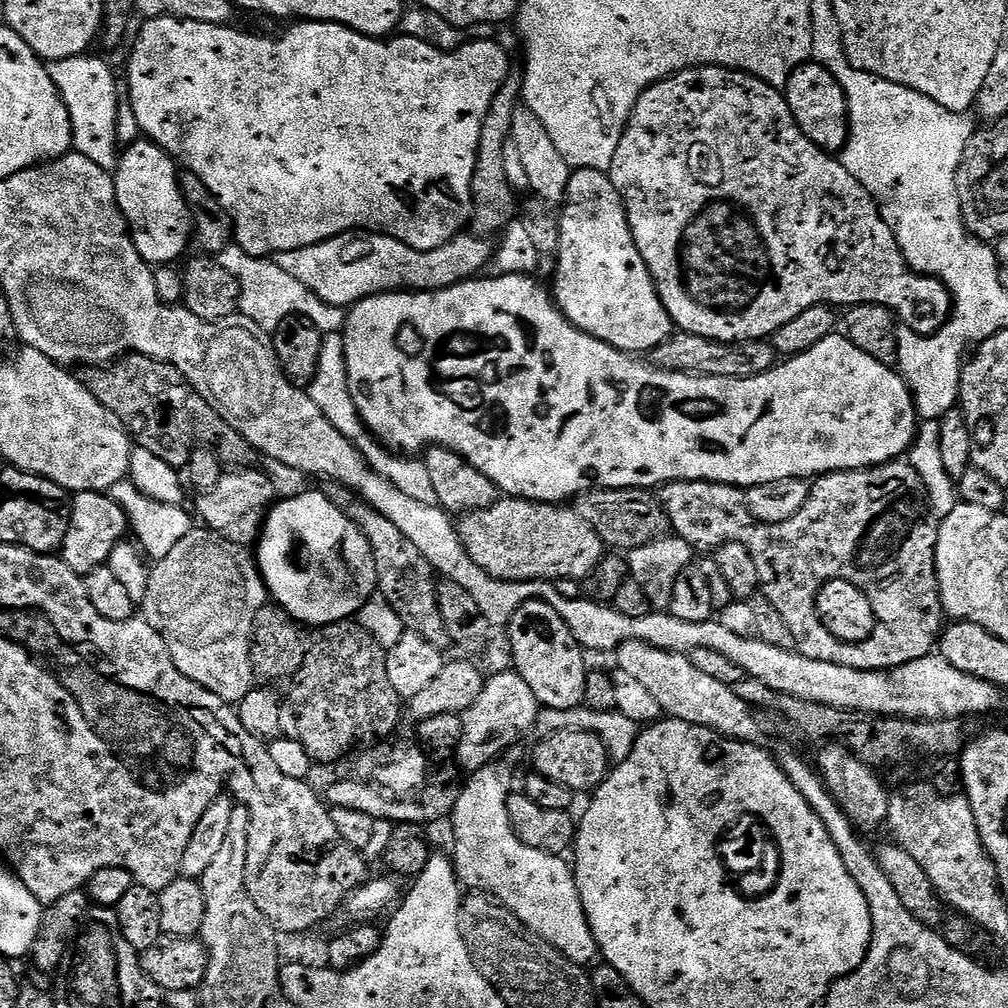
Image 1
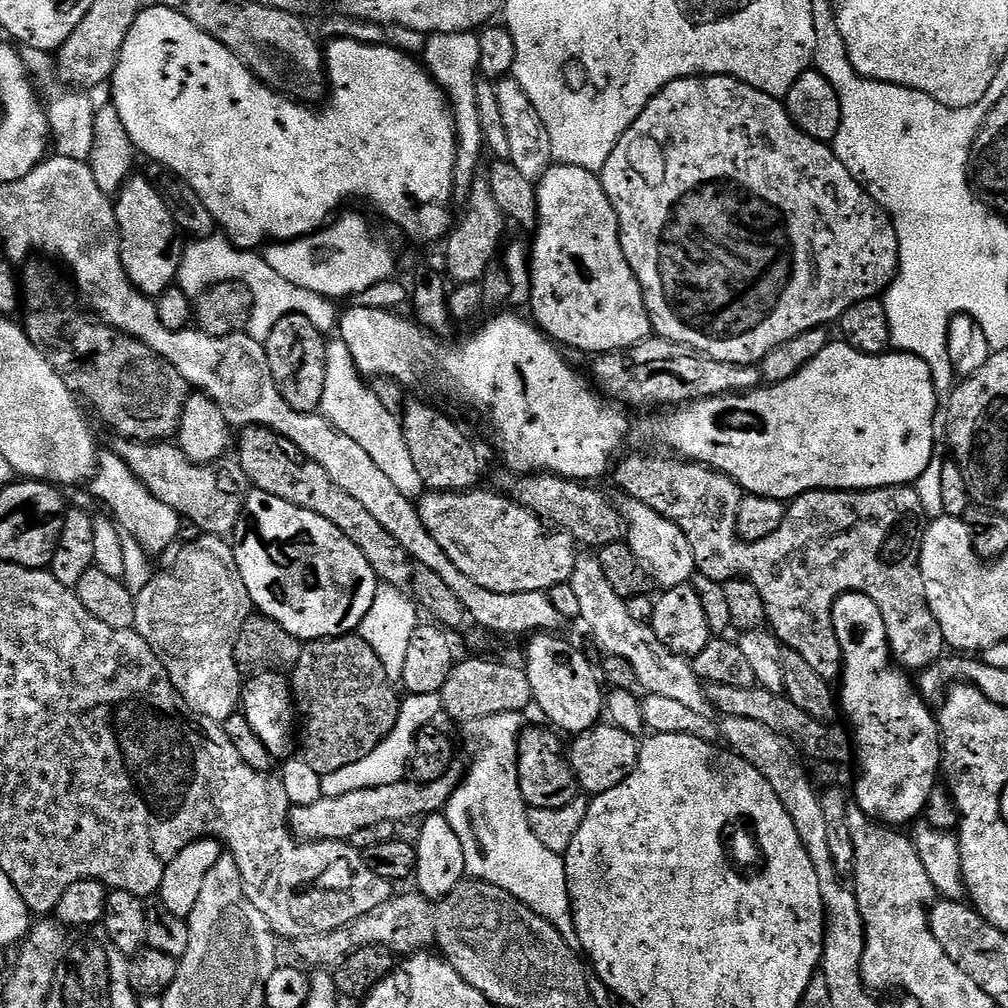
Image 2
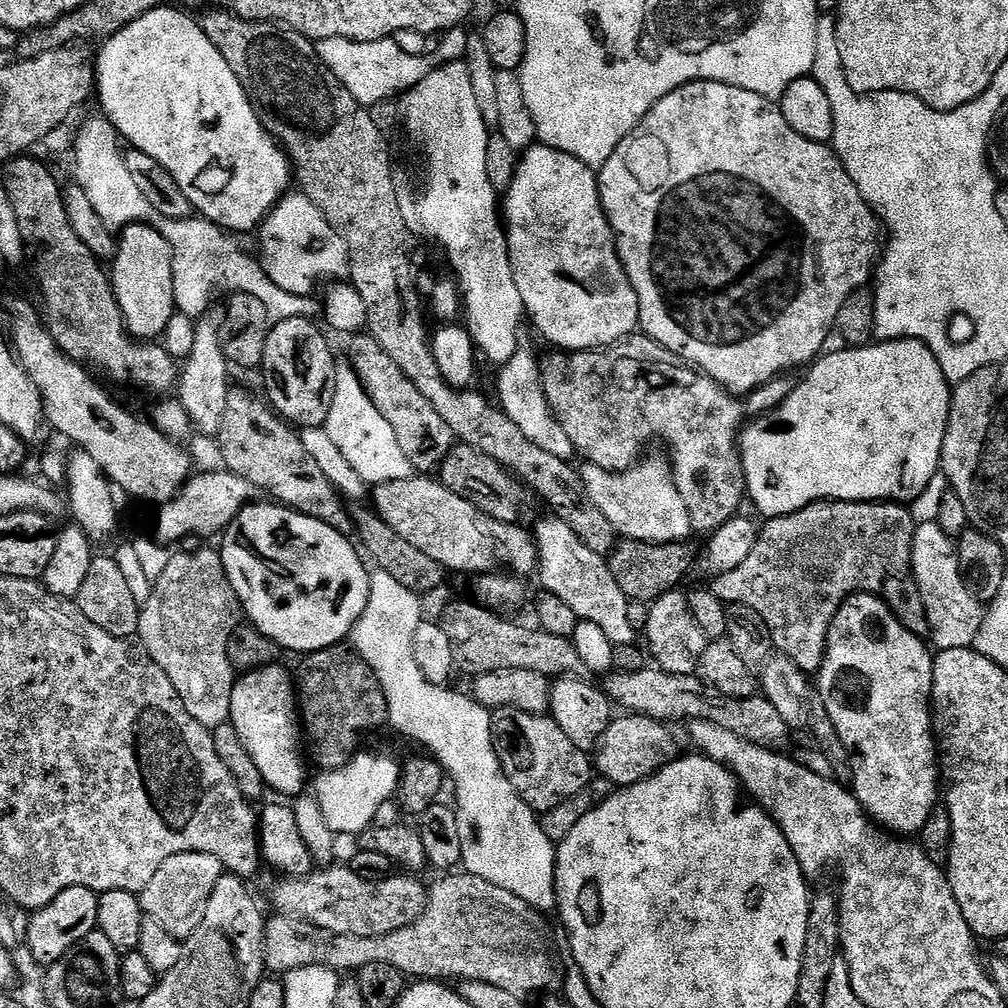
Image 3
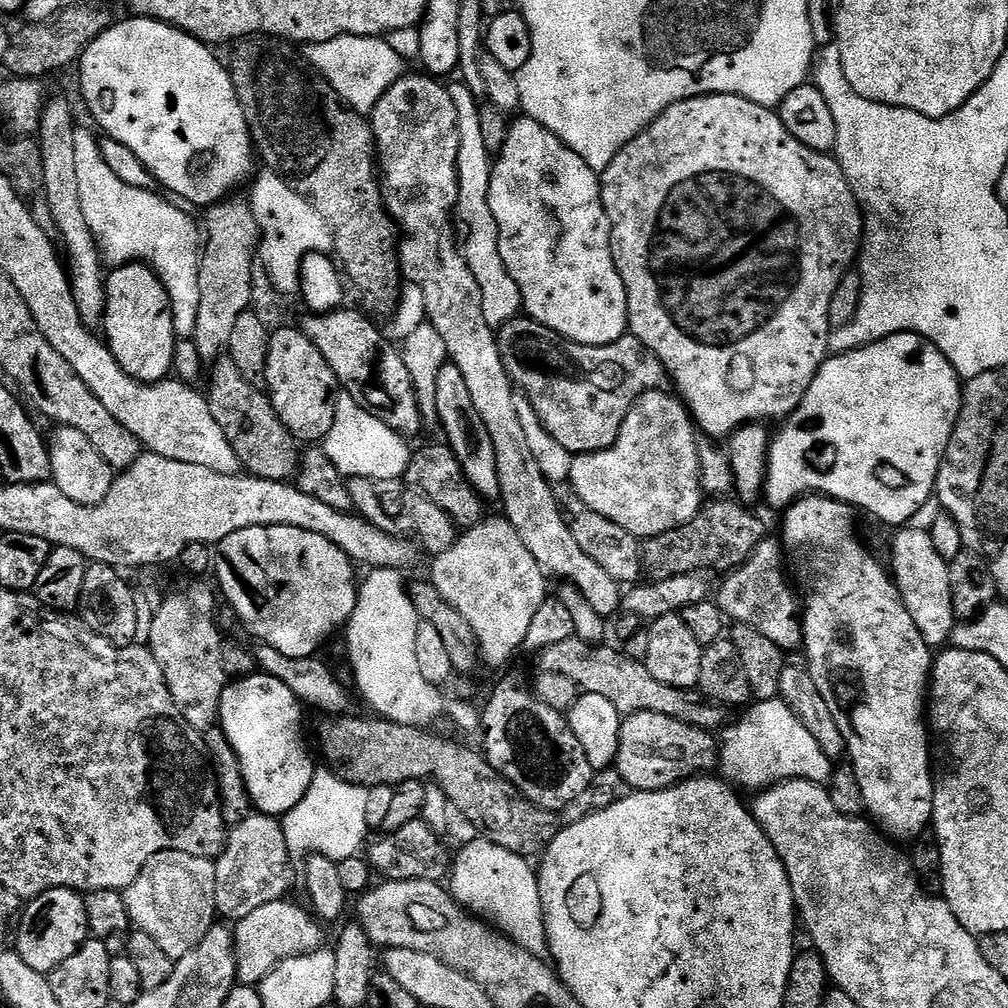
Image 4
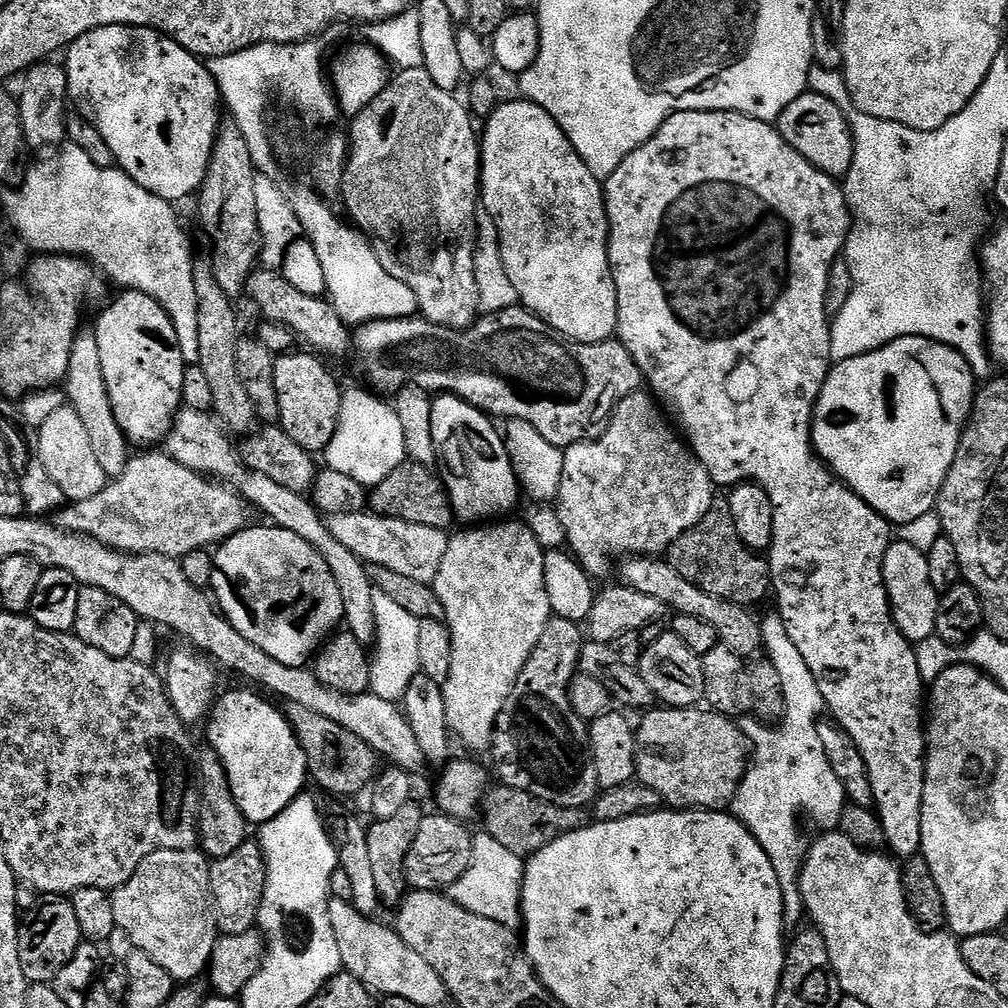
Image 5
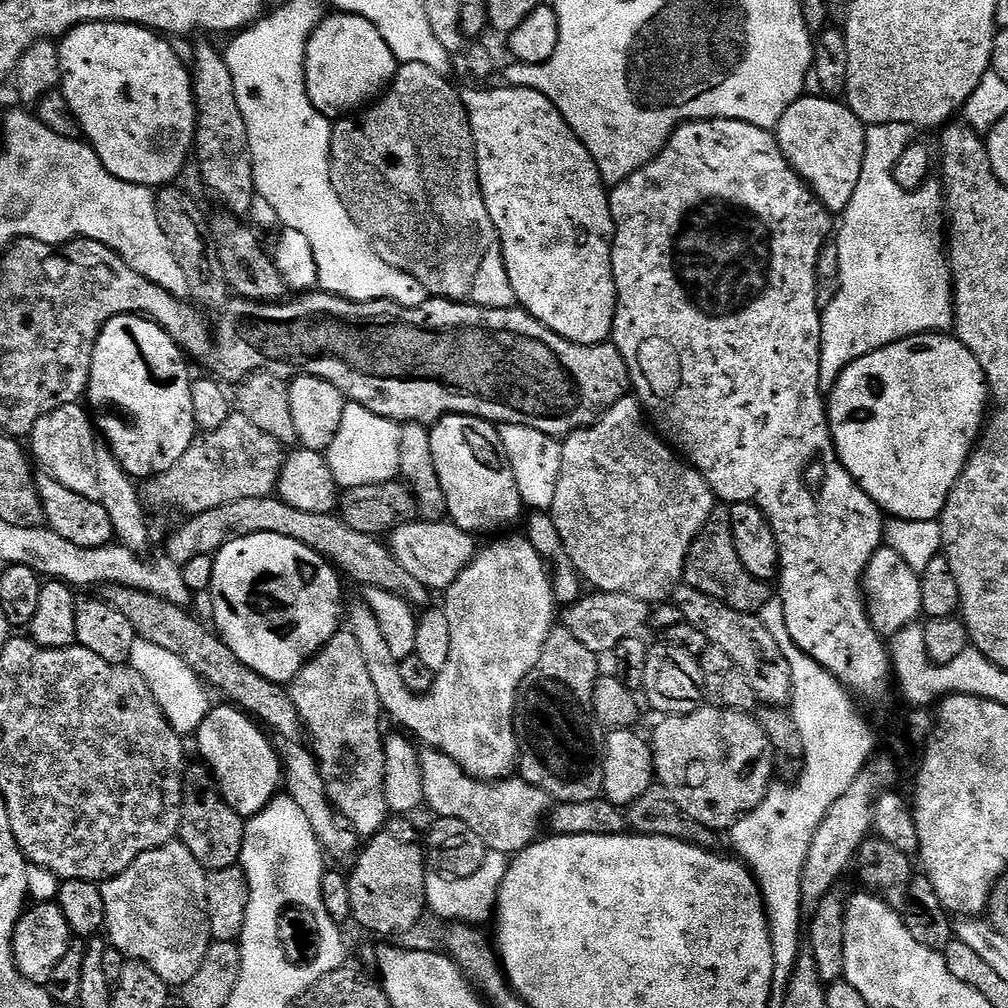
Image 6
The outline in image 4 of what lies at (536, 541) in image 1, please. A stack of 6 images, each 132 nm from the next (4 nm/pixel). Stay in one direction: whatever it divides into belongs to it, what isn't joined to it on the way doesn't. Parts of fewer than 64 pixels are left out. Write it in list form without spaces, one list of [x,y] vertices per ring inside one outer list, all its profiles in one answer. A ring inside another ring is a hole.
[[[353,476],[348,480],[348,490],[352,499],[355,515],[366,522],[378,526],[391,536],[401,538],[417,538],[421,549],[429,552],[429,557],[441,556],[456,544],[458,529],[456,523],[446,512],[434,506],[430,498],[426,498],[418,490],[414,490],[403,479],[387,480],[386,478],[362,478]],[[424,547],[424,548],[423,548]]]

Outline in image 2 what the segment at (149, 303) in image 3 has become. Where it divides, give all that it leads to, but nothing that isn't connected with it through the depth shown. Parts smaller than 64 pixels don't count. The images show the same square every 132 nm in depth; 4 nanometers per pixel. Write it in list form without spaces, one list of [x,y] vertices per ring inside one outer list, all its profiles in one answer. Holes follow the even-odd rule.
[[[136,174],[125,180],[123,188],[115,197],[114,207],[120,231],[122,266],[138,291],[146,296],[159,298],[164,291],[176,284],[180,259],[185,250],[185,245],[180,244],[182,232],[173,209],[144,174]]]

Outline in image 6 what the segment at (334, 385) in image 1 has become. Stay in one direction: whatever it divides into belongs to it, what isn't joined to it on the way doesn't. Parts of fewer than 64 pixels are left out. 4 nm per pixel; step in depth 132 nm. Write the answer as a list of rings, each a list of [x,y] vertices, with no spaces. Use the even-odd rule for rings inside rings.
[[[345,403],[342,414],[342,426],[338,430],[338,438],[328,447],[327,458],[330,470],[334,474],[337,485],[341,489],[354,486],[370,486],[390,482],[400,476],[399,466],[399,436],[401,425],[395,420],[387,420],[370,410],[363,408],[361,404]]]

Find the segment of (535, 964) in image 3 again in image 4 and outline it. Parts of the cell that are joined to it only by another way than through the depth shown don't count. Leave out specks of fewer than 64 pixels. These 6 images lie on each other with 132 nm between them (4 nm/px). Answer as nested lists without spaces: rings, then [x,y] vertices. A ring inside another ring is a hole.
[[[285,898],[270,902],[254,914],[238,921],[234,928],[236,938],[236,974],[239,983],[258,986],[270,973],[295,956],[309,956],[325,947],[321,921],[310,914],[307,907],[299,908]],[[308,912],[309,916],[308,916]]]

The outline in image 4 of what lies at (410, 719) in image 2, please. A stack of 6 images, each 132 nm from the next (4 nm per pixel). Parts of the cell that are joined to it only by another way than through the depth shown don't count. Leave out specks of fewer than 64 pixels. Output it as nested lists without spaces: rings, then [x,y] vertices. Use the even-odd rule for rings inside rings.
[[[313,771],[310,790],[306,790],[302,802],[298,802],[298,806],[294,806],[294,810],[290,810],[282,818],[286,842],[293,857],[307,858],[319,854],[339,862],[361,855],[365,847],[364,839],[370,835],[366,822],[368,789],[360,784],[348,783],[335,771],[327,771]]]

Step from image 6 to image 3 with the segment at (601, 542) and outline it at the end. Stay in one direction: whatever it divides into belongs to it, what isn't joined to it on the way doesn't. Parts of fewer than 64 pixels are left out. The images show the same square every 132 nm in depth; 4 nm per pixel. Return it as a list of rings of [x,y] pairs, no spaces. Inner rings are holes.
[[[649,455],[647,458],[641,459],[639,464],[635,464],[630,470],[625,472],[611,472],[610,470],[602,470],[602,466],[597,464],[585,463],[582,468],[582,475],[586,482],[586,490],[590,494],[590,498],[594,501],[594,506],[598,506],[598,510],[602,510],[602,514],[606,514],[606,518],[612,523],[621,537],[629,540],[641,540],[647,544],[674,544],[677,542],[684,542],[689,539],[688,535],[693,535],[694,529],[692,527],[692,517],[689,516],[686,510],[686,502],[682,502],[682,494],[678,494],[678,486],[672,477],[672,465],[667,459],[664,460],[660,456]]]

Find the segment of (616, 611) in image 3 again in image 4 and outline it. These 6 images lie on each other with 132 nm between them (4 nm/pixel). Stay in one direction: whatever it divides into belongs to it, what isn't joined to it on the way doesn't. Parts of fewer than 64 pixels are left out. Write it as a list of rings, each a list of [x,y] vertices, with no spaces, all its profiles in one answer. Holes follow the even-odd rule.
[[[405,74],[394,82],[386,94],[374,106],[370,114],[372,133],[376,139],[376,162],[380,177],[380,193],[384,196],[384,204],[388,208],[388,215],[396,222],[399,232],[398,255],[400,257],[400,271],[403,279],[408,280],[414,287],[420,288],[420,296],[424,299],[424,312],[427,323],[438,330],[448,351],[448,359],[456,364],[466,378],[467,389],[470,390],[471,401],[478,412],[482,423],[490,432],[490,439],[494,444],[494,458],[497,459],[498,486],[500,487],[499,503],[504,503],[503,515],[512,523],[518,538],[534,554],[534,562],[538,562],[545,577],[553,581],[564,580],[571,587],[577,588],[598,613],[605,618],[612,618],[622,608],[622,588],[590,558],[574,542],[570,529],[560,513],[556,501],[553,485],[543,476],[530,451],[529,442],[525,437],[521,421],[518,419],[515,400],[518,397],[517,389],[512,379],[506,374],[506,366],[502,362],[500,341],[494,328],[486,322],[482,312],[482,291],[474,280],[470,266],[462,255],[461,245],[458,243],[458,228],[454,223],[454,213],[459,194],[459,118],[449,89],[440,84],[439,79],[427,74],[411,76]]]

